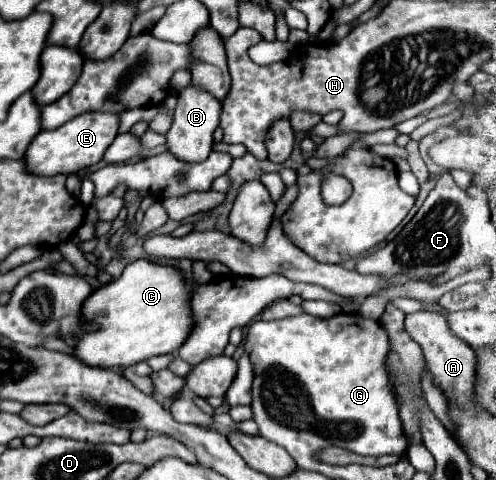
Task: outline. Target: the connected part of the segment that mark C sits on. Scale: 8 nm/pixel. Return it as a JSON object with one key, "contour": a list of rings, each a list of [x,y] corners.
{"contour":[[[148,260],[130,262],[124,268],[120,278],[112,280],[106,286],[100,286],[84,300],[82,310],[80,310],[80,318],[88,324],[94,324],[96,330],[84,332],[82,336],[78,336],[78,342],[72,350],[72,356],[78,358],[80,362],[84,362],[86,366],[124,370],[124,368],[130,368],[138,362],[152,358],[152,356],[176,352],[192,328],[192,312],[190,312],[190,304],[188,304],[190,292],[192,292],[192,288],[184,282],[182,272],[178,268],[152,264]]]}

